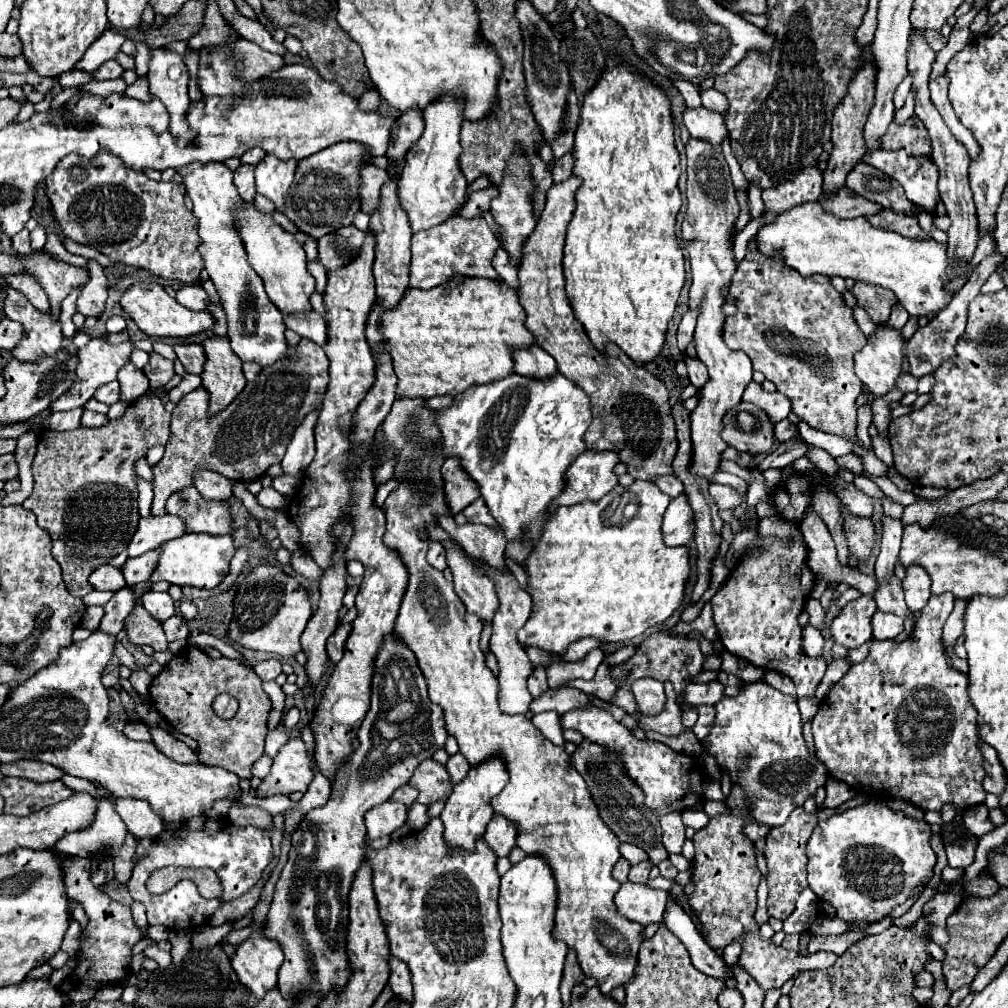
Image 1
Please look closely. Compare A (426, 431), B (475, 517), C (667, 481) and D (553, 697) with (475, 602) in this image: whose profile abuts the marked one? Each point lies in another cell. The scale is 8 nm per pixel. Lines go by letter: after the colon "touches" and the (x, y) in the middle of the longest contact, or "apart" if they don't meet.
A: touches (464, 604)
B: apart
C: apart
D: apart

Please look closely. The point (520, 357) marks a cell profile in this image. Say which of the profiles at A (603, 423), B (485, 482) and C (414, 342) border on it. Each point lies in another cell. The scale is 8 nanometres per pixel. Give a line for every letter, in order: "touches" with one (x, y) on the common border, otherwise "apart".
A: touches (549, 354)
B: touches (535, 379)
C: touches (515, 351)

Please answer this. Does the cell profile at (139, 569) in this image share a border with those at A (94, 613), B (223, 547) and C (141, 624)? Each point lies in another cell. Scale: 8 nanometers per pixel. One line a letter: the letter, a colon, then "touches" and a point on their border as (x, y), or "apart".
A: apart
B: touches (156, 564)
C: apart

